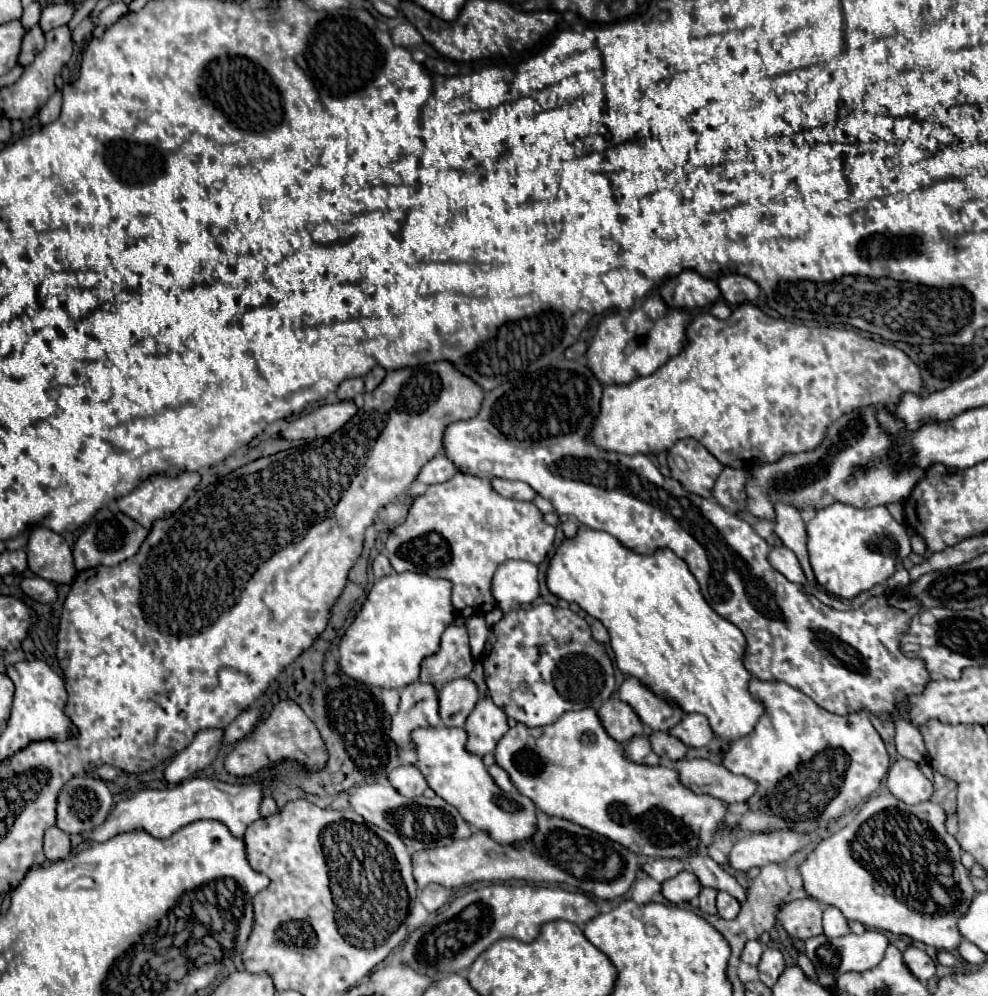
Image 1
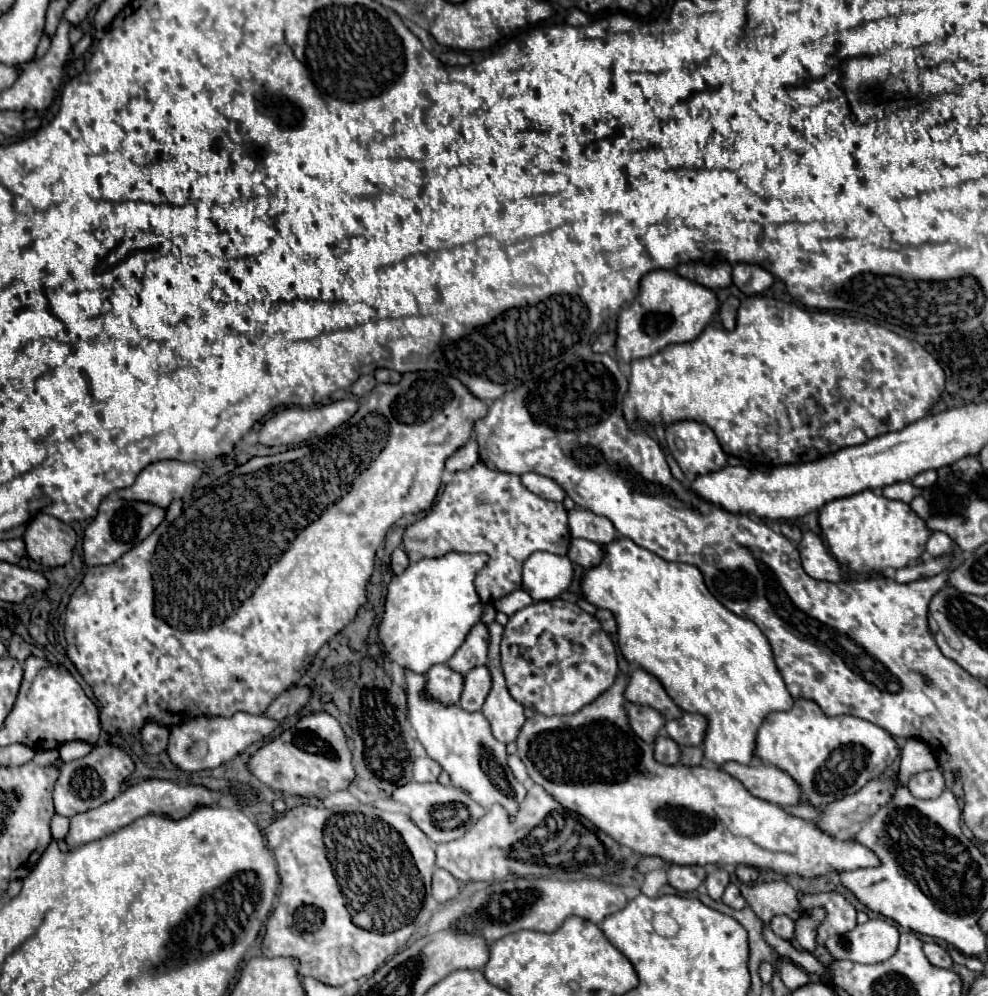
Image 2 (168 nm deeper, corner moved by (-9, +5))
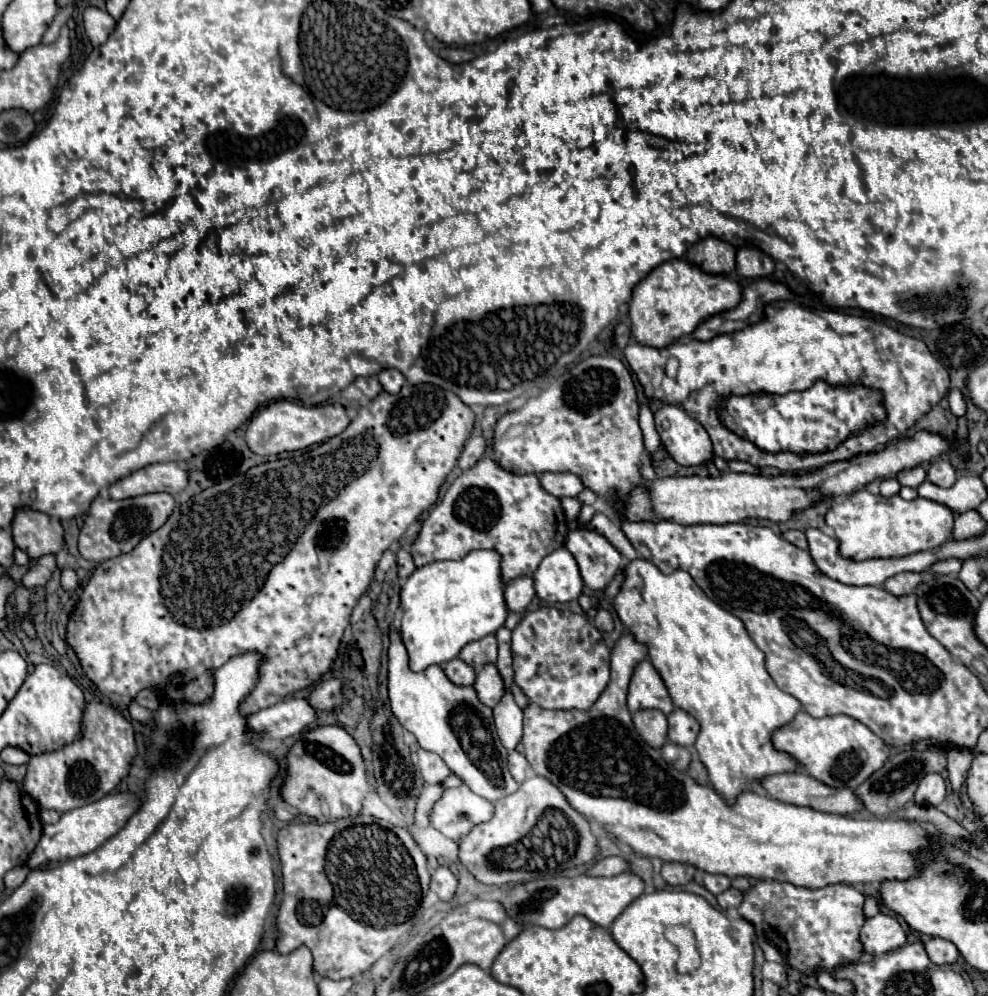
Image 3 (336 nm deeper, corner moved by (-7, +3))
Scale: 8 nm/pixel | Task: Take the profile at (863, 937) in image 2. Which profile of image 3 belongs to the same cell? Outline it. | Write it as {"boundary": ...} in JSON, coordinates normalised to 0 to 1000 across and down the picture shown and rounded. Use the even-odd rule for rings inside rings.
{"boundary":[[[888,918],[878,922],[871,932],[871,946],[878,958],[896,958],[912,952],[918,946],[918,938],[910,924],[900,918]]]}

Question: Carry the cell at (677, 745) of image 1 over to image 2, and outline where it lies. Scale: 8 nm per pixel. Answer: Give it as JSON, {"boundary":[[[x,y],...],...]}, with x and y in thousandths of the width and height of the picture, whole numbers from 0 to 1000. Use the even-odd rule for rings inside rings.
{"boundary":[[[691,749],[689,751],[689,767],[705,769],[712,763],[712,753],[707,749]]]}

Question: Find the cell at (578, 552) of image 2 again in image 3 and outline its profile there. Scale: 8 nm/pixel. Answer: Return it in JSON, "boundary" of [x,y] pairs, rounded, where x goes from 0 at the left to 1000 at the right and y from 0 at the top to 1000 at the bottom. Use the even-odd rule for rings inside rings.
{"boundary":[[[596,530],[576,532],[572,550],[582,558],[588,578],[598,592],[612,592],[631,566],[624,550],[610,536]]]}

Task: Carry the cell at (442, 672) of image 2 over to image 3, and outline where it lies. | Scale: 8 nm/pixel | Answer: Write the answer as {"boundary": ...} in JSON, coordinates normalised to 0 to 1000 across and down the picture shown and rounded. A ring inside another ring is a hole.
{"boundary":[[[459,661],[456,665],[448,667],[452,681],[461,687],[469,687],[469,689],[477,689],[481,685],[481,671],[471,667],[467,661]]]}

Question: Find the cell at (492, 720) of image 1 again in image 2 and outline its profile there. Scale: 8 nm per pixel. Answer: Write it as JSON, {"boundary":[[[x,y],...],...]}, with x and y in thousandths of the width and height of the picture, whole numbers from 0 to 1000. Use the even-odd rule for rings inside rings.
{"boundary":[[[499,624],[499,629],[495,629],[495,637],[497,637],[495,665],[493,665],[493,669],[487,669],[496,682],[499,679],[498,715],[493,721],[493,725],[497,727],[499,739],[505,745],[515,747],[515,745],[521,745],[521,741],[531,725],[531,719],[529,719],[529,709],[515,699],[511,681],[509,681],[507,669],[505,669],[505,645],[507,645],[507,637],[509,637],[509,629]]]}

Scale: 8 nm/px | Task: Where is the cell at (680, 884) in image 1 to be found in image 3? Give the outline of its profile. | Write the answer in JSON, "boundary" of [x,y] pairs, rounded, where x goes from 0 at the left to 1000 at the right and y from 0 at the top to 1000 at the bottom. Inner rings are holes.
{"boundary":[[[671,865],[671,869],[669,869],[669,880],[679,890],[691,890],[691,888],[699,886],[701,884],[701,878],[703,878],[703,871],[699,867]]]}

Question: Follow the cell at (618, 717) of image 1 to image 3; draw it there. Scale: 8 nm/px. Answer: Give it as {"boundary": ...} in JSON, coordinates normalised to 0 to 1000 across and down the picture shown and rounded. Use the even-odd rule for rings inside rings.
{"boundary":[[[647,713],[641,717],[641,727],[647,739],[659,749],[669,751],[675,745],[675,721],[667,713]]]}

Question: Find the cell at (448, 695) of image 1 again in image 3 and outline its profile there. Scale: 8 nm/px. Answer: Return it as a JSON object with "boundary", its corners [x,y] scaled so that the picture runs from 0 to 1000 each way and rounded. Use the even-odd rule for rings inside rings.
{"boundary":[[[501,667],[489,669],[489,671],[483,675],[483,683],[481,683],[481,687],[479,687],[479,691],[481,691],[483,697],[485,697],[485,703],[489,703],[489,707],[493,707],[493,709],[499,711],[499,709],[509,701],[501,710],[506,709],[511,704],[511,699],[509,699],[509,697],[511,697],[509,683]]]}

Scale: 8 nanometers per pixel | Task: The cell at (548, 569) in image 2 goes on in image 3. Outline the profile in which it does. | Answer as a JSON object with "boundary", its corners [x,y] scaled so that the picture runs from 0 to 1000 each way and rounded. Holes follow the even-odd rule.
{"boundary":[[[572,548],[554,556],[539,580],[544,598],[554,604],[578,604],[584,602],[590,592],[586,568]]]}

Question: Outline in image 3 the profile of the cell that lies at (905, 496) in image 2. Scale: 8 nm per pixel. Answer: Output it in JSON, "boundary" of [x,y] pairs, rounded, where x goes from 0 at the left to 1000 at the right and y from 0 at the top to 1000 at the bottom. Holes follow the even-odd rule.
{"boundary":[[[894,480],[890,484],[890,492],[894,498],[906,498],[910,494],[910,490],[912,490],[912,486],[906,480]]]}

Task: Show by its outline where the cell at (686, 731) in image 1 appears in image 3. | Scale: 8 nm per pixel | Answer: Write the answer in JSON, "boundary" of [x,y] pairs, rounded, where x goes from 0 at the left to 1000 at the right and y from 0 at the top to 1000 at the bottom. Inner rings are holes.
{"boundary":[[[683,711],[677,717],[677,743],[687,749],[701,749],[707,737],[707,725],[693,713]]]}

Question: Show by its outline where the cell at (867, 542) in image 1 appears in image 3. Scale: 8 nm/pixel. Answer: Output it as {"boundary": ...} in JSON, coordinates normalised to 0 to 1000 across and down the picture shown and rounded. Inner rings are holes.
{"boundary":[[[867,492],[853,502],[847,502],[835,520],[851,544],[849,552],[859,562],[910,560],[924,554],[948,550],[963,540],[967,522],[965,512],[956,506],[930,498],[920,504],[910,496],[902,500],[884,498],[878,492]]]}

